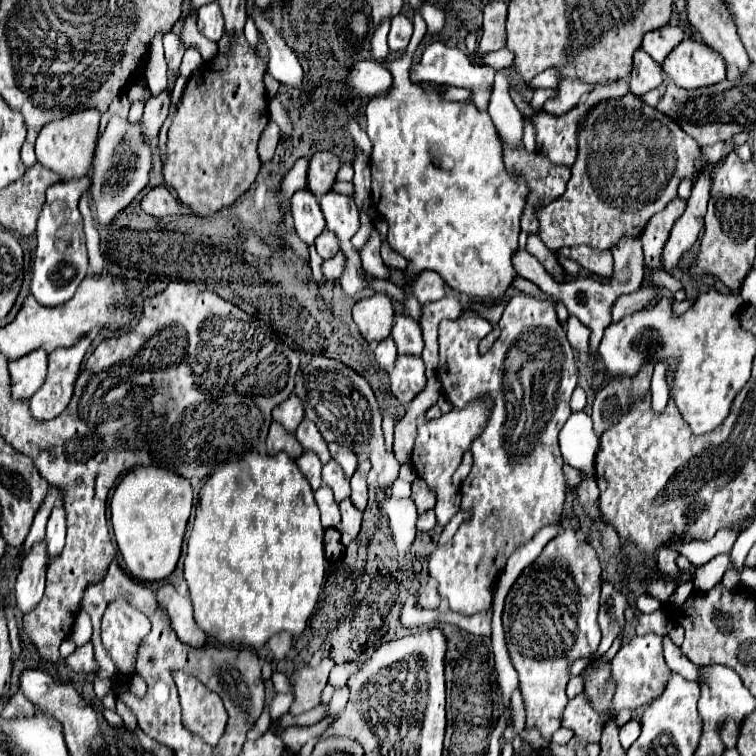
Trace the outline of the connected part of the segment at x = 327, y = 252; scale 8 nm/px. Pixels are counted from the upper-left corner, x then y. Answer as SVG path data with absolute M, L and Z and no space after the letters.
M323 231L323 233L317 237L315 247L317 247L317 253L319 253L321 259L329 259L329 257L333 257L333 255L339 251L339 241L337 241L335 233Z

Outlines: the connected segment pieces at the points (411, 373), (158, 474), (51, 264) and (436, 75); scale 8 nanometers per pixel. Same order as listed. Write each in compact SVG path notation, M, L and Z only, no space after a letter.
M399 355L393 367L393 375L389 371L389 381L391 381L391 393L397 397L399 403L407 405L427 385L423 359L411 355Z
M135 467L117 485L111 497L111 525L127 571L141 581L169 577L179 561L193 491L187 479L161 467Z
M89 175L67 183L53 183L47 189L47 201L37 221L37 251L31 271L31 295L45 307L57 307L69 301L87 277L87 249L83 219L77 209L79 197L89 191Z
M431 43L415 71L411 73L411 81L431 81L431 83L445 83L445 85L455 85L455 87L465 87L471 91L471 101L477 105L477 109L487 111L489 99L491 99L491 85L493 85L495 69L489 65L477 65L471 63L471 59L461 51L461 49L451 49L445 47L443 43Z

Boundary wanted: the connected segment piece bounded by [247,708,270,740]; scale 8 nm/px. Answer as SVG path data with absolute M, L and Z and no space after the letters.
M264 708L259 719L253 724L253 727L247 733L247 740L255 740L261 737L270 727L270 714L269 709Z

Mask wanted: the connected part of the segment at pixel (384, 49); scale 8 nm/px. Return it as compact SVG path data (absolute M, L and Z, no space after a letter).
M389 19L383 21L383 25L371 35L371 55L377 61L385 61L389 47L387 47L387 33L389 33Z

